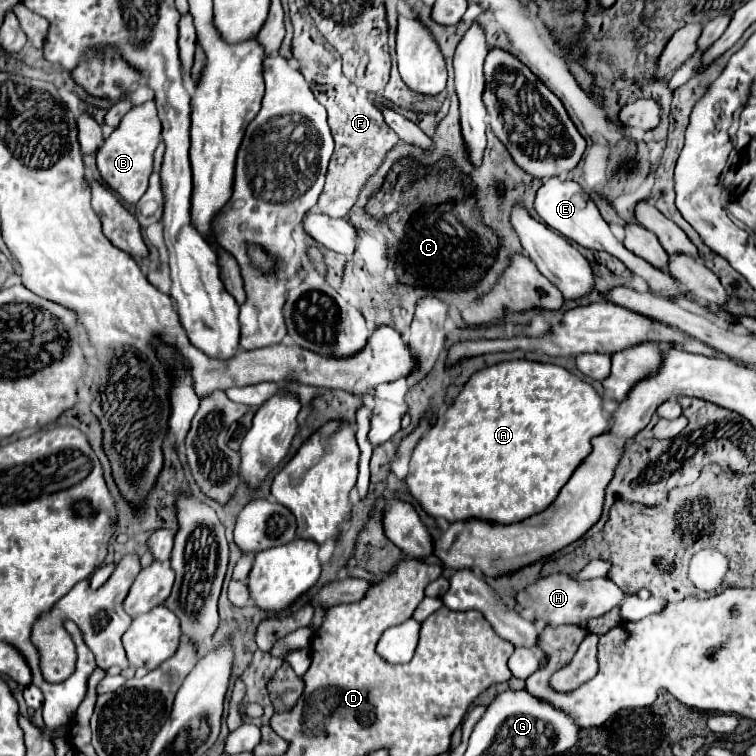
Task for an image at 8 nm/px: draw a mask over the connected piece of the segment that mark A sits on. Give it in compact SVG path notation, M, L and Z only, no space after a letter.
M524 359L496 363L492 367L486 367L486 369L478 371L478 373L474 373L468 379L468 383L464 385L462 393L454 399L454 403L450 405L450 409L446 411L446 415L440 417L440 419L436 419L436 423L430 427L430 431L416 443L414 453L410 457L410 473L406 477L406 485L408 485L410 495L434 519L436 517L442 517L442 519L446 519L450 523L454 523L454 521L466 521L466 519L484 519L484 521L492 521L492 523L500 523L500 525L520 523L522 519L528 519L532 515L536 515L536 513L542 513L546 507L550 507L554 503L558 491L572 477L572 473L580 465L580 461L590 453L590 439L596 437L596 435L600 435L602 431L606 431L608 425L610 425L610 419L602 411L600 397L594 391L594 387L588 385L588 383L584 383L582 379L578 379L576 375L572 375L570 371L566 371L564 367L550 365L550 363L536 363L536 361Z

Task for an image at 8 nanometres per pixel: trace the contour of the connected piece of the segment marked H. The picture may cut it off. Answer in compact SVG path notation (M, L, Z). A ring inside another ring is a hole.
M552 575L546 579L538 579L532 587L520 591L516 595L516 601L520 607L530 607L536 611L536 619L548 623L548 625L584 625L590 617L600 617L606 611L620 607L620 615L624 621L638 621L652 613L652 599L642 601L638 597L624 595L610 579L598 577L590 581L574 581L574 575Z

